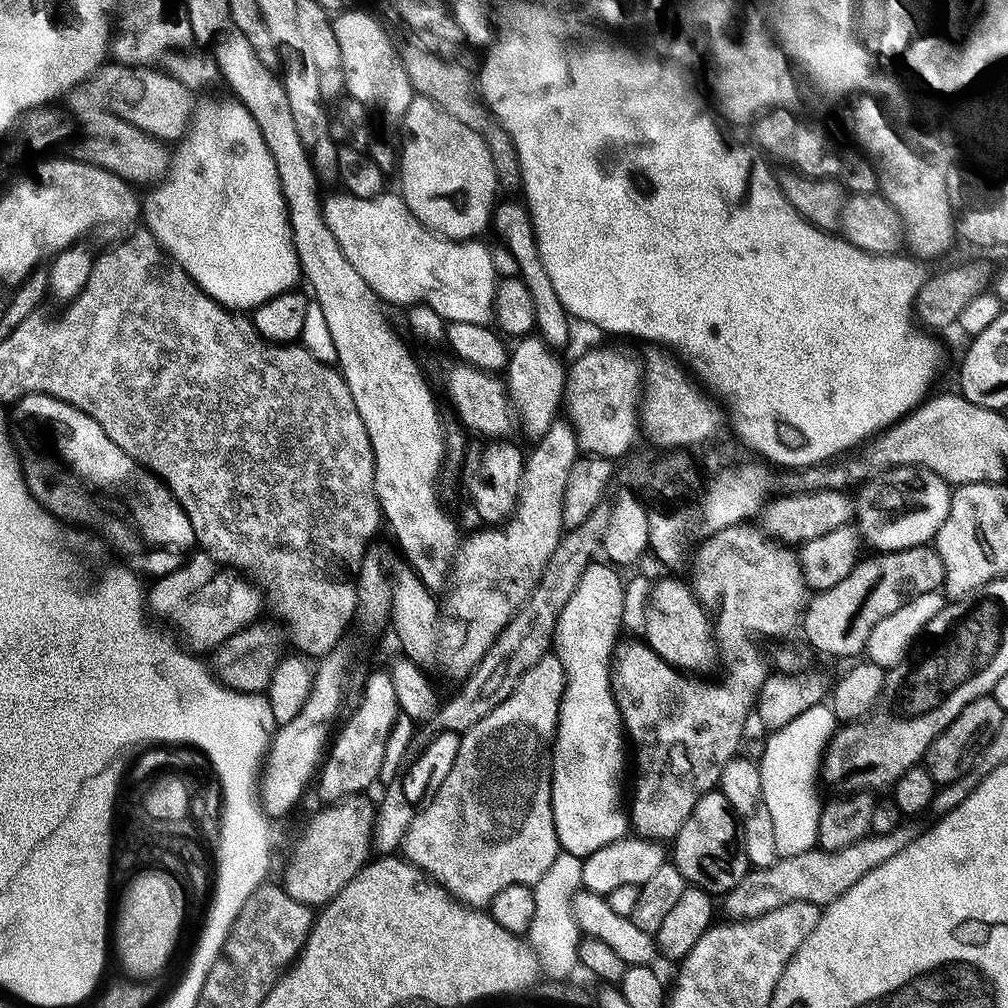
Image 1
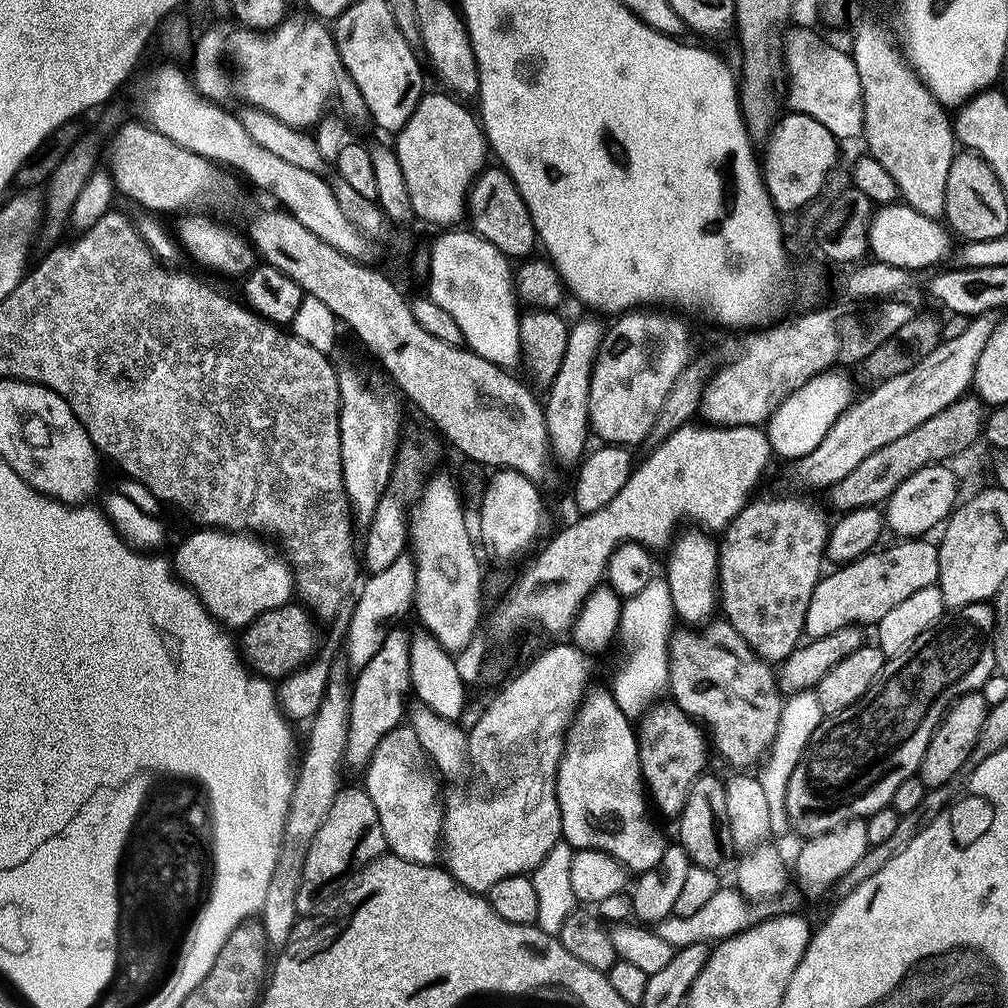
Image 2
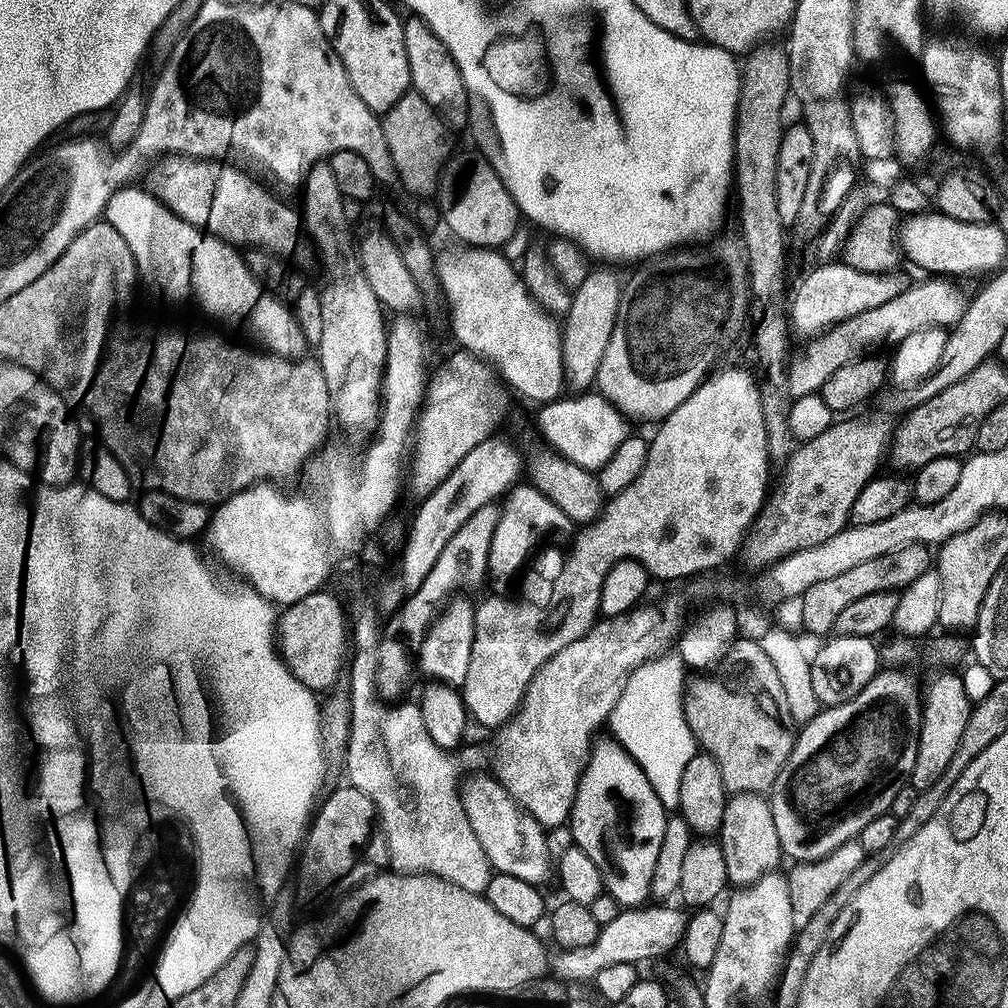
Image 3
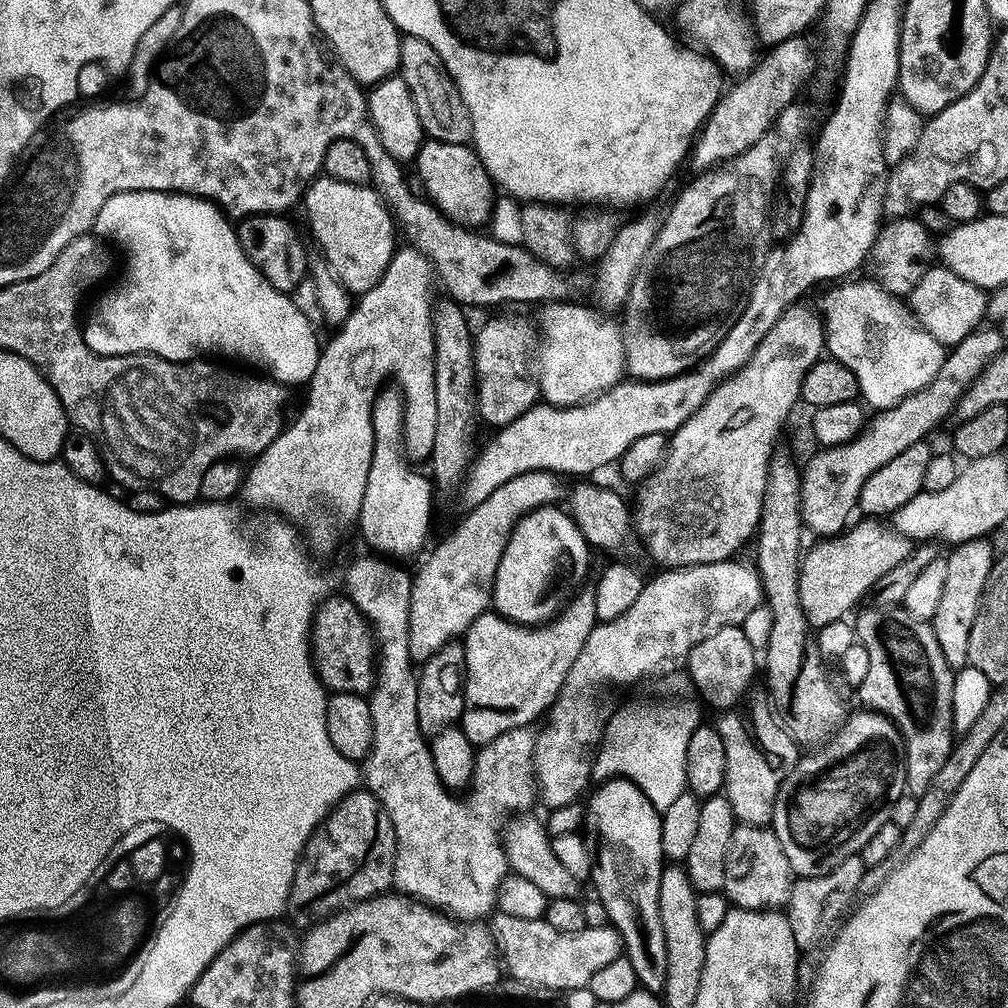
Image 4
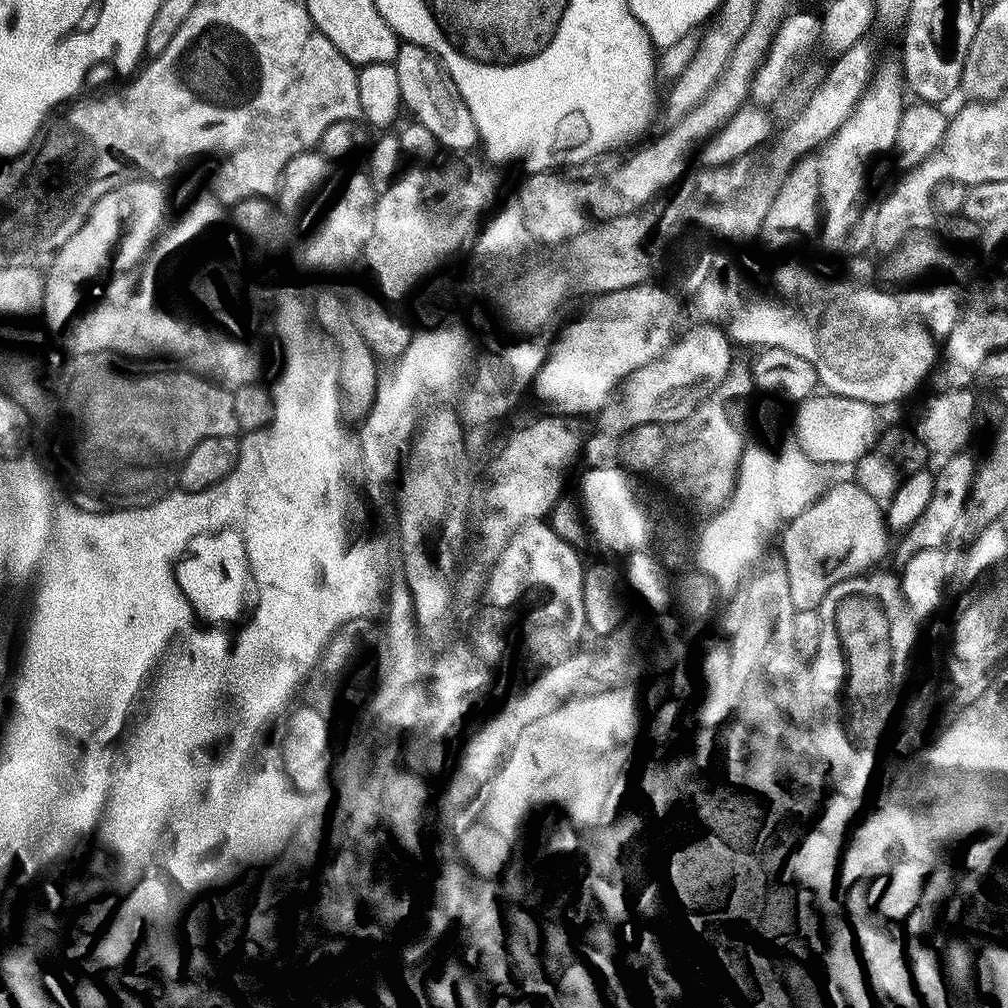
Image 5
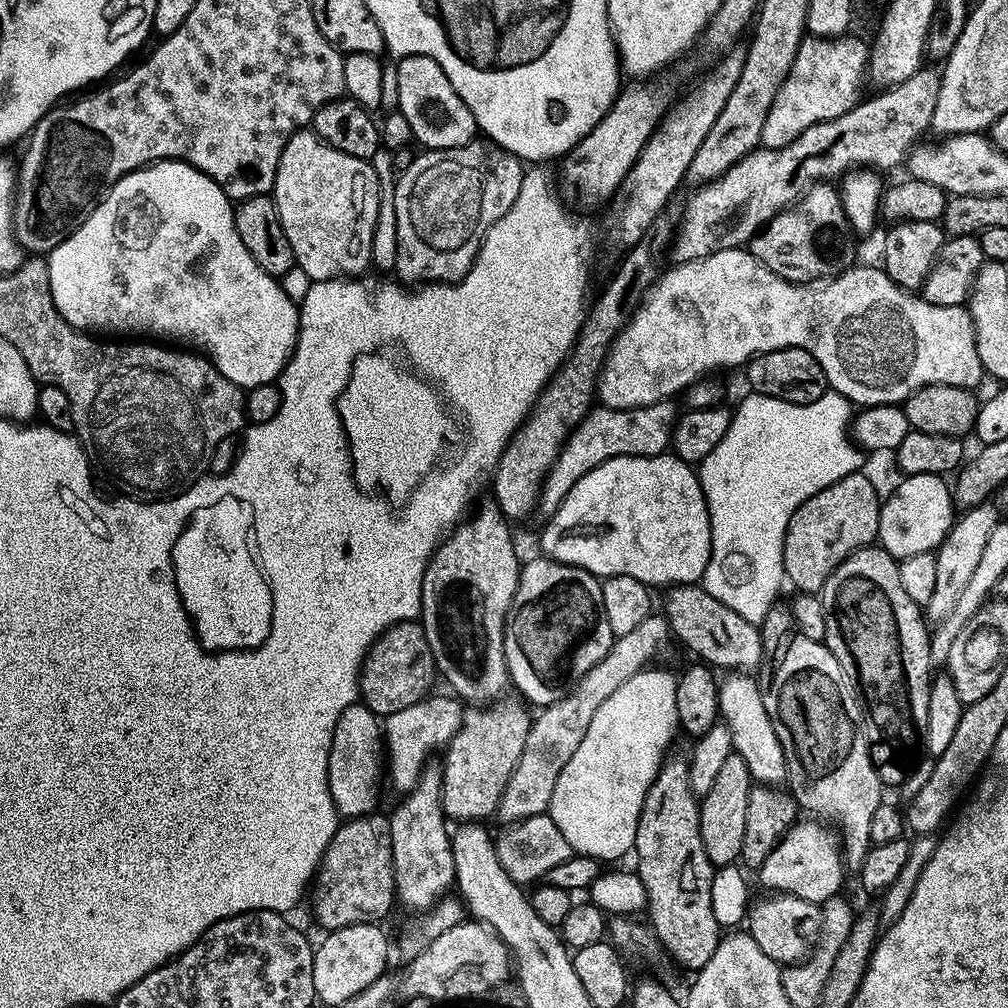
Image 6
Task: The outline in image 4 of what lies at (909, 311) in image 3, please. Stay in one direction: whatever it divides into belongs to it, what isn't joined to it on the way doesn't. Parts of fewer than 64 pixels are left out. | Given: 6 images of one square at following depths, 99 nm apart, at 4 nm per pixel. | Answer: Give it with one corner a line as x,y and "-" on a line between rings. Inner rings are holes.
942,264
929,268
918,286
912,288
908,302
920,327
926,329
940,344
953,348
971,335
987,313
987,293
956,275

